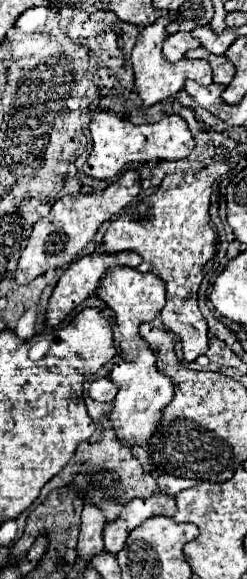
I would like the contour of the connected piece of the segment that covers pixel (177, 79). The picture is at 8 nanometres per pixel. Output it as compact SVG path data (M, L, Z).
M160 17L152 25L144 27L140 31L138 39L136 39L134 49L132 49L132 65L134 65L134 75L136 75L136 89L138 89L138 95L140 95L140 99L144 101L146 107L176 95L184 87L186 77L194 79L200 85L210 85L212 83L212 67L208 65L208 61L202 61L202 59L182 59L178 63L170 63L162 55L162 43L168 37L166 25L168 25L168 19Z

